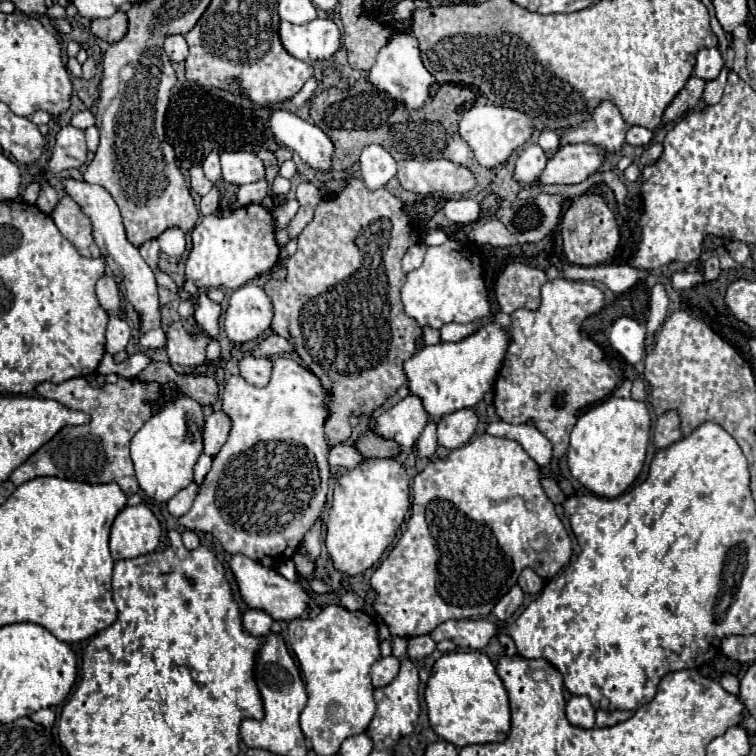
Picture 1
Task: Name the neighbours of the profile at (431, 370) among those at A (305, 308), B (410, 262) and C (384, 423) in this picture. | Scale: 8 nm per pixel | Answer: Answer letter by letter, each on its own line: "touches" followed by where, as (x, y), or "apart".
A: touches (404, 362)
B: apart
C: touches (421, 402)

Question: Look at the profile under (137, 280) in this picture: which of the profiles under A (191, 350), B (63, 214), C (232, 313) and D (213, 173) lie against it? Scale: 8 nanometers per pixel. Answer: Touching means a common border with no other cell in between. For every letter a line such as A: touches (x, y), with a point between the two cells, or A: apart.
A: touches (166, 339)
B: touches (90, 221)
C: apart
D: apart

